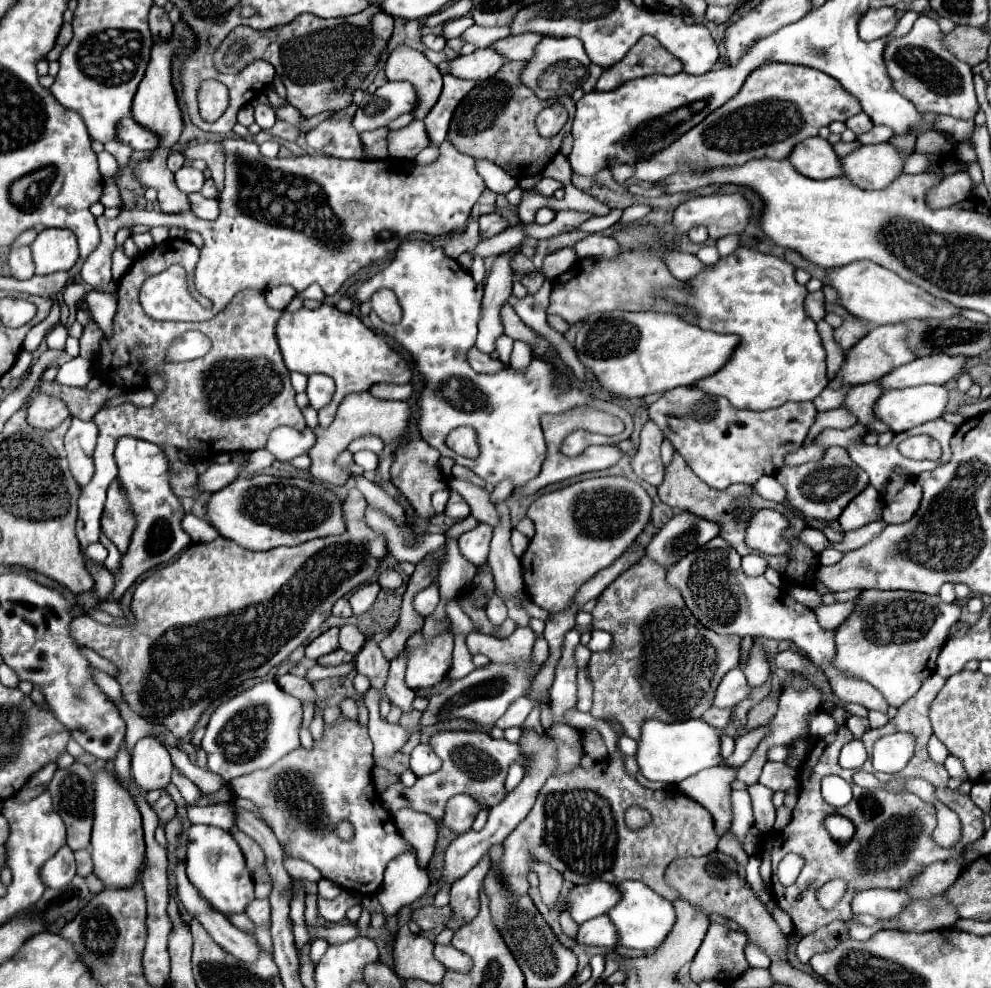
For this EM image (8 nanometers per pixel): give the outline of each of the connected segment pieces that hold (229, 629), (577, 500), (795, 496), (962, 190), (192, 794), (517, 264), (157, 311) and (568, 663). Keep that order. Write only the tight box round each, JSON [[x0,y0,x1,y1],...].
[[71,488,389,740],[521,476,651,612],[775,448,869,522],[927,172,973,208],[171,768,199,806],[513,252,539,274],[141,266,203,320],[551,630,579,722]]

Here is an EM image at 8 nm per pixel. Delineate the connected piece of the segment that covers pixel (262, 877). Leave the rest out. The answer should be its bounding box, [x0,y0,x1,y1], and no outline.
[229,826,273,886]

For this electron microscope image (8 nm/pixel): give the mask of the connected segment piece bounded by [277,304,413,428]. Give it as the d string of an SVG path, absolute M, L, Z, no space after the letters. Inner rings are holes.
M321 304L315 310L301 308L295 314L283 312L277 324L277 340L283 352L285 364L291 372L313 374L321 372L335 380L337 390L329 406L319 410L319 426L327 428L341 400L353 392L367 392L373 384L409 384L413 378L411 366L405 358L395 352L385 338L377 336L371 328L367 328L355 314L345 314L335 306Z

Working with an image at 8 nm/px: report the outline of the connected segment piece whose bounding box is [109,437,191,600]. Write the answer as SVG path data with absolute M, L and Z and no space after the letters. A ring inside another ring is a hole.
M131 437L117 442L115 460L119 466L119 478L127 490L129 504L137 516L137 528L133 532L127 554L121 560L121 574L115 576L115 590L109 600L119 600L121 594L147 570L169 562L175 554L191 544L191 536L181 528L185 510L173 490L169 488L169 460L156 444Z

